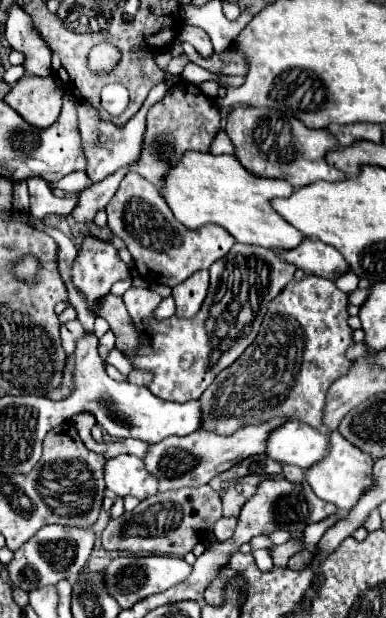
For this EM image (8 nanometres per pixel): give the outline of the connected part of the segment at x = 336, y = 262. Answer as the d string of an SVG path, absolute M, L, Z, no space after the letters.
M305 238L297 248L293 250L279 250L279 256L301 268L305 274L315 274L323 278L339 278L345 272L349 272L349 264L343 260L343 256L329 244L323 244L319 240Z

